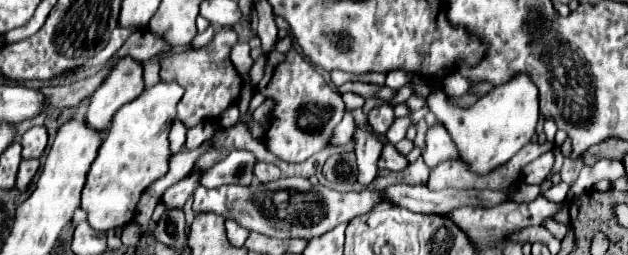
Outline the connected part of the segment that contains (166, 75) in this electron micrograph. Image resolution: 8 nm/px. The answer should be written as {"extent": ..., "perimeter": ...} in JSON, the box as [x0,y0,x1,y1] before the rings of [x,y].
{"extent":[160,28,242,128],"perimeter":[[[222,28],[214,34],[214,38],[200,50],[190,50],[190,54],[178,54],[178,58],[164,58],[160,68],[160,78],[164,82],[178,82],[186,94],[178,104],[178,120],[186,124],[186,128],[196,126],[206,118],[218,118],[226,108],[230,108],[240,96],[242,78],[230,64],[230,48],[236,42],[236,32],[232,28]]]}

